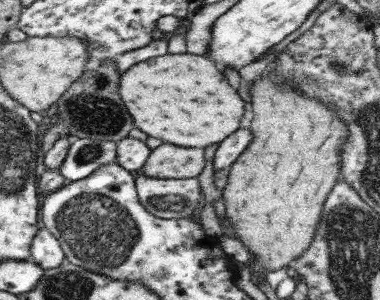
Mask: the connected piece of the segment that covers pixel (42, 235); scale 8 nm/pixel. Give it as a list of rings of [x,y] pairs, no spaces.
[[[38,229],[29,245],[30,260],[44,271],[60,267],[64,263],[64,255],[59,242],[47,231]]]

